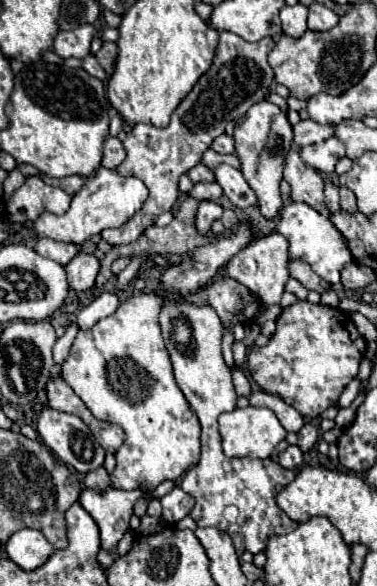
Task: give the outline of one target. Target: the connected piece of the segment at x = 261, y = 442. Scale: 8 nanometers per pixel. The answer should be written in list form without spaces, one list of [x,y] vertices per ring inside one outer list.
[[[248,405],[246,409],[234,409],[230,413],[222,413],[218,421],[220,421],[220,435],[222,435],[224,453],[228,457],[266,459],[266,457],[270,457],[274,453],[276,445],[286,437],[286,429],[280,425],[274,411],[270,411],[266,407]]]

